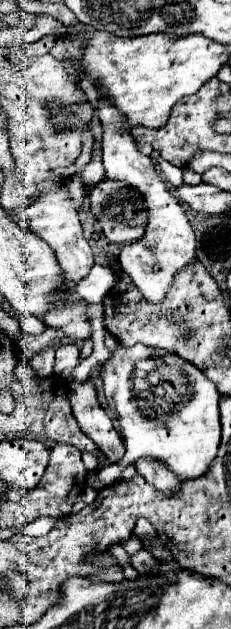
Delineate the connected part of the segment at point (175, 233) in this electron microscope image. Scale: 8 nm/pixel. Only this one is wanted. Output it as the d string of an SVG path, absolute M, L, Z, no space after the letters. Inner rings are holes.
M98 96L98 118L104 128L104 168L106 168L106 178L112 178L116 182L130 184L136 188L146 204L148 204L148 226L142 236L142 240L134 244L126 244L120 252L120 266L122 270L132 278L132 282L138 286L138 290L146 296L150 304L158 304L164 300L170 282L174 274L182 268L186 268L188 262L196 258L196 240L192 226L178 202L178 198L168 190L168 186L160 180L152 158L140 152L138 142L132 138L130 128L126 128L124 114L118 108L112 108L104 96ZM154 266L160 270L154 272Z

